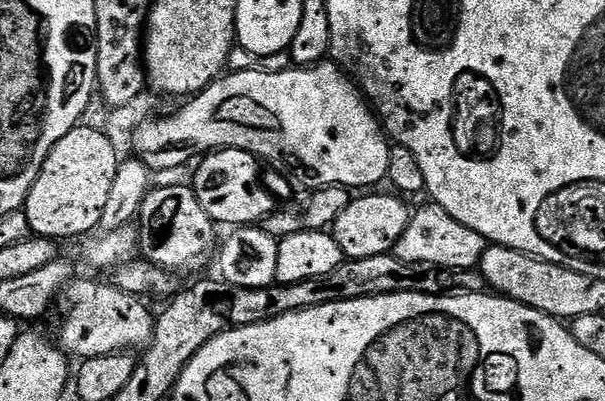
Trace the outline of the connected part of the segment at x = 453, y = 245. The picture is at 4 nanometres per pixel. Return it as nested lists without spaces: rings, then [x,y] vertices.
[[[426,203],[423,209],[415,208],[410,214],[410,222],[394,244],[395,257],[404,259],[404,263],[436,263],[436,267],[456,267],[457,269],[478,269],[482,264],[482,256],[488,248],[488,242],[472,227],[464,227],[448,211],[438,205]]]

